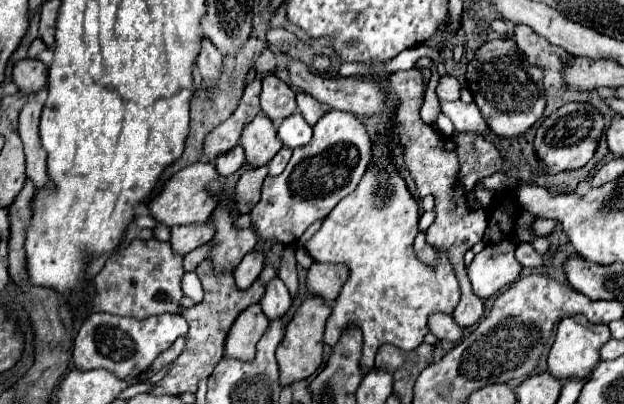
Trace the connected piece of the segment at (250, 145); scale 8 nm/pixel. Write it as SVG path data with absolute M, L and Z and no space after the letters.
M259 113L243 129L241 147L245 149L247 163L251 163L253 167L267 165L275 157L275 153L281 149L281 141L275 135L275 127L269 121L269 117L265 117L263 113Z

